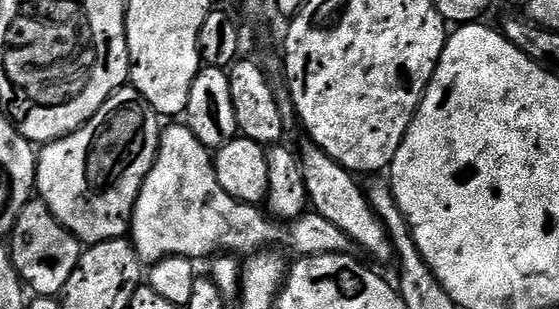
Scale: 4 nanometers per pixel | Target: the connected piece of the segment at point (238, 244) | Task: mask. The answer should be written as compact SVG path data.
M167 124L162 127L159 135L159 151L153 168L137 196L135 211L131 213L129 241L140 259L147 264L154 264L162 258L172 258L173 256L192 260L207 257L210 259L220 252L235 250L240 250L240 252L235 252L243 256L254 256L268 248L279 248L275 246L291 246L292 252L299 258L312 258L326 254L354 255L356 253L355 243L349 240L349 236L345 236L345 232L341 232L341 228L336 228L332 222L325 220L325 216L314 212L304 212L297 218L276 220L259 209L258 205L242 202L229 196L229 192L225 192L225 188L221 188L221 184L217 180L212 151L203 146L201 140L197 140L197 136L193 136L193 132L187 125Z

